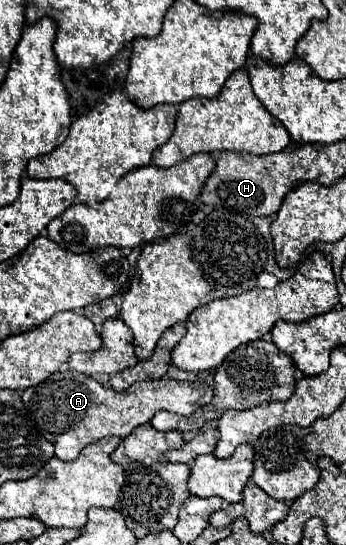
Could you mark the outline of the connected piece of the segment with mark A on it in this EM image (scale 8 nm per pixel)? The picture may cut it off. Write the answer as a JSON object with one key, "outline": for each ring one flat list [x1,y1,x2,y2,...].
{"outline":[[66,370,66,372,54,372,38,386,26,388,22,394,22,402,32,422,38,424,40,434,54,444,56,458,76,460,82,448,88,446,90,442,96,442,104,436,126,438,140,424,148,424,154,418,154,414,160,410,190,416,198,408,206,406,212,400,212,396,214,390,208,384,180,382,172,378,144,380,132,384,124,392,116,392,96,382,92,376]]}

